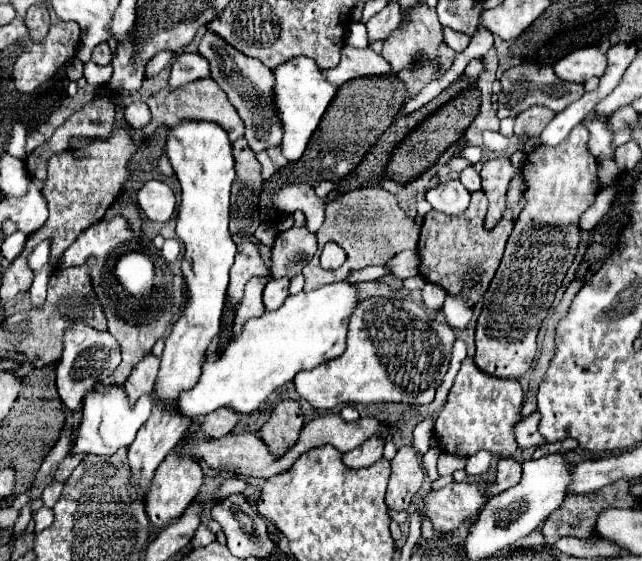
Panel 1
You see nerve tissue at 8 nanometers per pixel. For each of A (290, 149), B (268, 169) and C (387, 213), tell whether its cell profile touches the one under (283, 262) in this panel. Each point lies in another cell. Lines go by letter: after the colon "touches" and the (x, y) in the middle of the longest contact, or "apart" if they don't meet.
A: apart
B: apart
C: touches (315, 254)

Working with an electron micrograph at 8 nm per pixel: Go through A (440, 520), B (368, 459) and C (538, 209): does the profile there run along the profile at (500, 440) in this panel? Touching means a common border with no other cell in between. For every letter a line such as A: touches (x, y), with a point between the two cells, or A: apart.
A: apart
B: apart
C: touches (489, 374)

